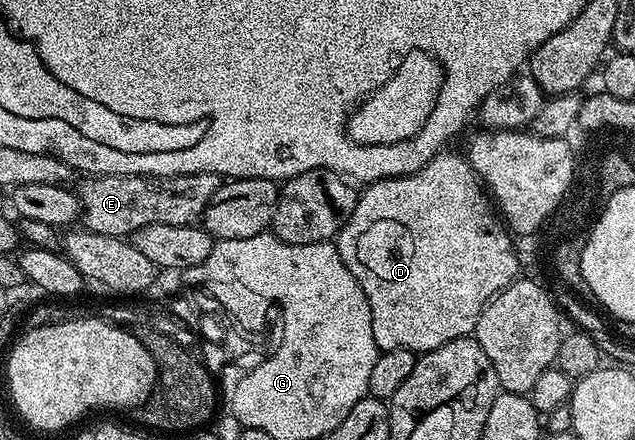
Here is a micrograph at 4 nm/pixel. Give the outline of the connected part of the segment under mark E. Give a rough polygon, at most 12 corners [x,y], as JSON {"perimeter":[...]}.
{"perimeter":[[217,173],[104,174],[76,193],[85,229],[193,226]]}

